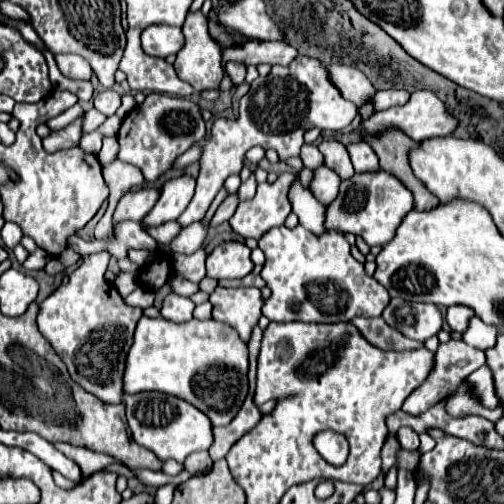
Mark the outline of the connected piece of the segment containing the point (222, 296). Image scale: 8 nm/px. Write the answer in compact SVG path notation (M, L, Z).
M222 288L210 294L212 318L232 326L244 342L248 342L252 328L262 316L264 298L258 288Z

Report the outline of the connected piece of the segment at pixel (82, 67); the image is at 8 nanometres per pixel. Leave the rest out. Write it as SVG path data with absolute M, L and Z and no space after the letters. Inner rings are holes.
M56 54L54 58L56 58L56 64L58 64L60 72L66 78L72 78L72 80L90 80L92 78L92 68L90 68L90 64L82 56L76 56L76 54Z

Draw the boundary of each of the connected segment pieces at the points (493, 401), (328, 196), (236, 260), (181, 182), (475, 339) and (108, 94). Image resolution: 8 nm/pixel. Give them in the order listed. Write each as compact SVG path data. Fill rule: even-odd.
M484 364L480 370L472 372L468 380L470 380L470 384L474 386L480 402L482 402L486 408L496 408L496 406L500 406L500 398L496 398L496 388L494 388L494 382L492 382L492 372L488 370L486 364Z
M320 166L316 172L314 172L314 180L310 184L310 190L312 194L324 204L328 206L328 202L336 200L336 194L340 190L340 176L326 168L326 166Z
M236 240L216 246L206 258L206 274L214 280L244 278L252 272L252 268L254 262L250 260L250 248Z
M186 174L164 182L160 188L160 198L154 204L154 208L142 218L142 226L152 228L168 220L176 220L190 204L194 196L194 186L196 186L196 180Z
M472 316L468 322L468 328L462 334L462 340L474 348L488 350L492 344L496 344L496 336L498 336L496 326L484 324L478 316Z
M102 90L94 96L94 108L104 116L112 116L120 106L120 94L116 90Z

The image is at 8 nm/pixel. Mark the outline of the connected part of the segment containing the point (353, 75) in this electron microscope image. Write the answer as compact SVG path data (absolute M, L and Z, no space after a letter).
M332 64L328 66L328 72L330 72L330 80L336 84L342 96L354 102L358 108L376 94L376 88L372 86L372 82L354 66Z

